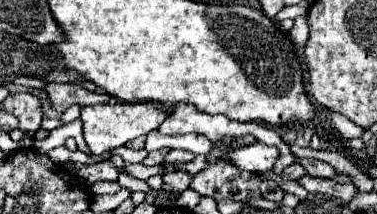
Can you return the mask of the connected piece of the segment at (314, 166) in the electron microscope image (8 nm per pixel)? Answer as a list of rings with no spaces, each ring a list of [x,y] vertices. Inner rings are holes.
[[[300,158],[298,162],[302,162],[302,166],[306,166],[310,176],[318,176],[318,178],[334,178],[336,176],[336,170],[330,164],[326,164],[326,162],[308,160],[308,158]]]

